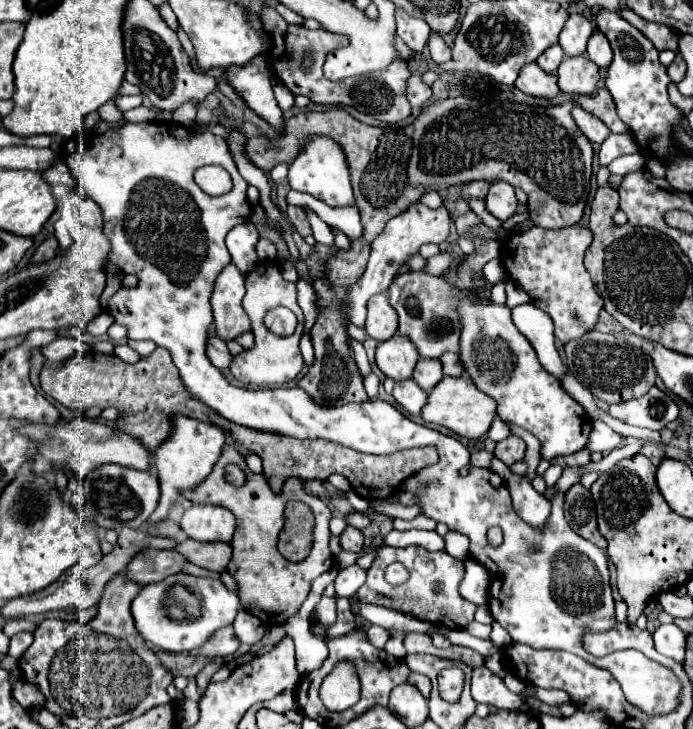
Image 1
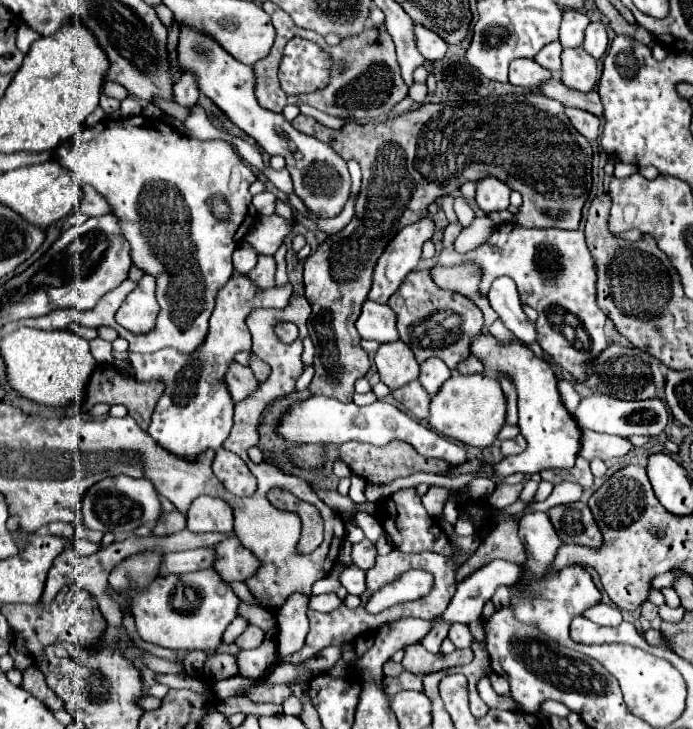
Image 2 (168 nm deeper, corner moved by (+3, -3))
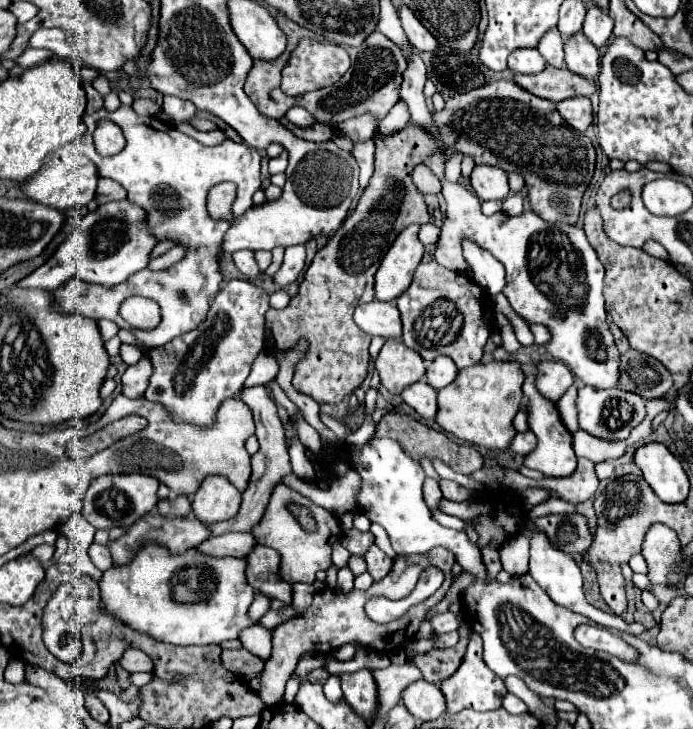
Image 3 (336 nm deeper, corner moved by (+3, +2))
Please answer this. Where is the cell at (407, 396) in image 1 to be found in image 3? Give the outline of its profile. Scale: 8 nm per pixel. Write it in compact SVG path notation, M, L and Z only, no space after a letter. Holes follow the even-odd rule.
M424 379L414 383L412 387L406 387L402 391L402 399L420 413L424 419L434 419L438 405L436 405L436 389L432 389Z

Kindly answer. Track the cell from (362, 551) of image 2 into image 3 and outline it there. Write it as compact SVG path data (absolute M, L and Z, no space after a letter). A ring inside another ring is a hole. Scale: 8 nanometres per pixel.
M372 545L372 549L368 549L368 555L364 555L364 559L368 563L368 573L374 577L374 581L384 579L392 569L392 559L388 555L384 555L384 551L380 551L376 545Z

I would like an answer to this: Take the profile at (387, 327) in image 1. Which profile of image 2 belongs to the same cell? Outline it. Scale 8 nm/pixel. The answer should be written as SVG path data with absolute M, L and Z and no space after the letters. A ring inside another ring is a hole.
M366 300L356 320L356 328L364 340L376 340L380 344L398 340L396 314L386 304Z

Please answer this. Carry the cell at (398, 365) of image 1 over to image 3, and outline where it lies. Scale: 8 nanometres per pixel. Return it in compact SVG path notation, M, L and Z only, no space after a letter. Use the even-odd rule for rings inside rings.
M386 339L376 359L376 369L380 373L382 385L392 395L400 395L406 387L420 381L426 373L426 367L420 355L404 347L402 339Z

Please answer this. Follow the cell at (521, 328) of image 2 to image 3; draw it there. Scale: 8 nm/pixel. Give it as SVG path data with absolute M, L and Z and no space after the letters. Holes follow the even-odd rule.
M470 239L462 241L462 253L472 271L472 279L480 283L480 287L484 287L490 295L496 295L504 289L504 267L500 261L496 261L486 249Z

